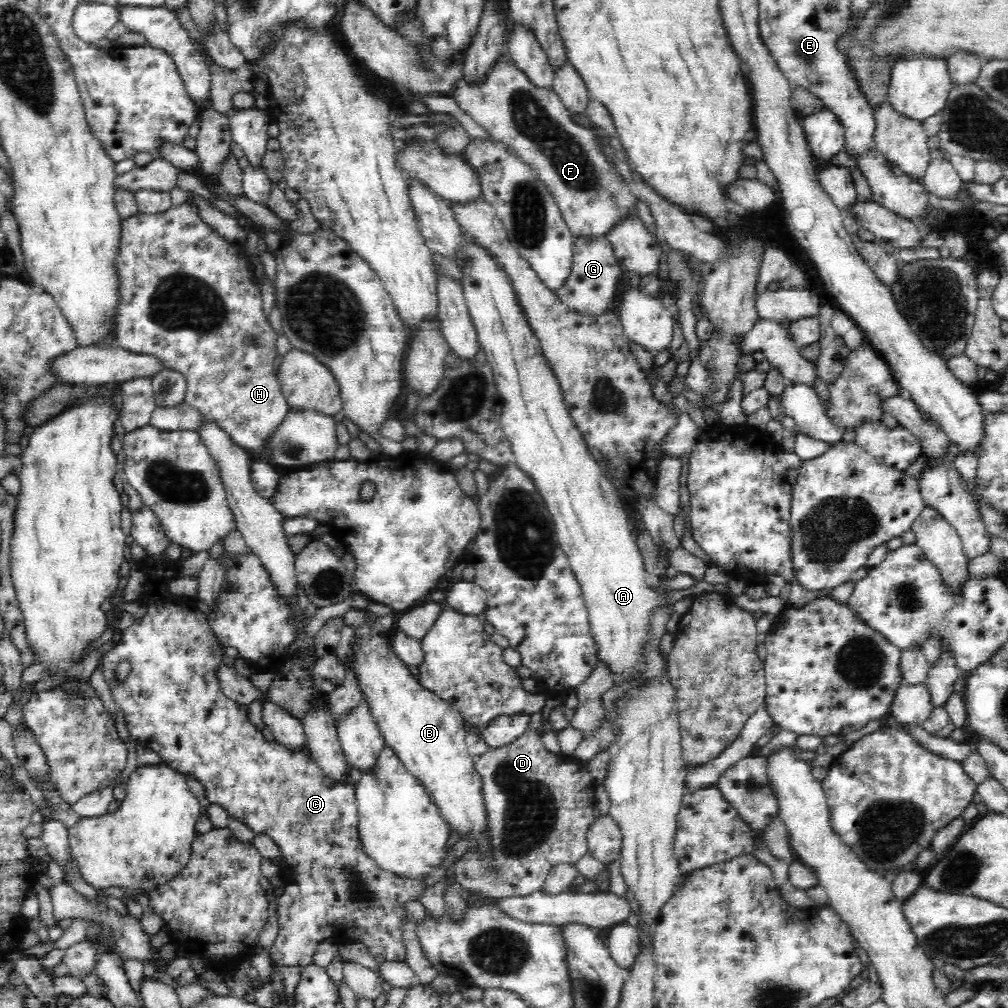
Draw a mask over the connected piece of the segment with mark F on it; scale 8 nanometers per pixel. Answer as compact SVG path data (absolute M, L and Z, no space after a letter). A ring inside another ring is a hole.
M499 54L496 64L488 70L482 84L469 82L460 76L448 96L454 98L460 109L470 115L478 126L484 128L493 140L503 142L507 148L513 150L519 160L537 173L539 180L545 183L551 196L555 198L566 226L575 238L582 235L606 237L607 232L622 221L622 218L637 217L638 200L616 167L601 152L596 131L574 122L573 114L566 109L552 87L539 88L531 84L526 74L511 60L510 54Z

